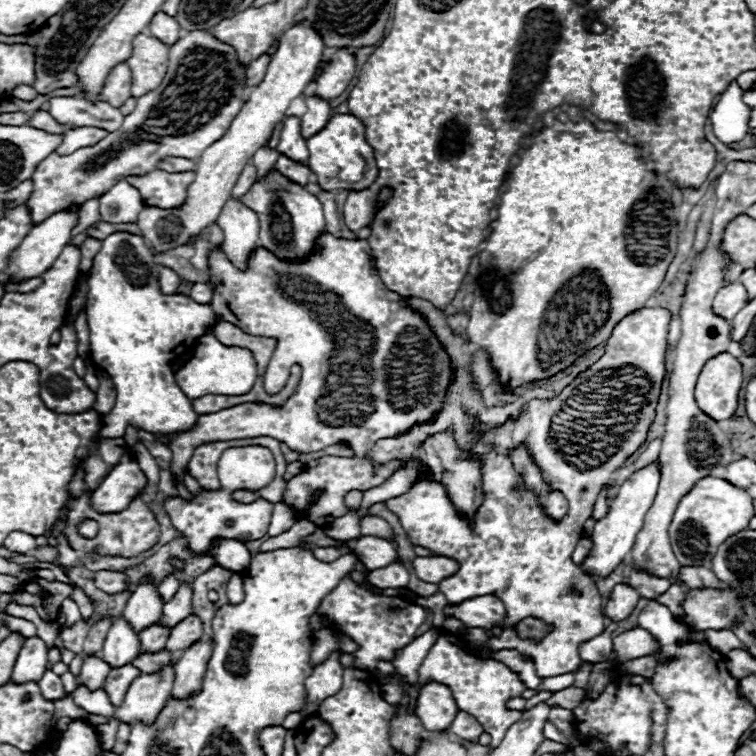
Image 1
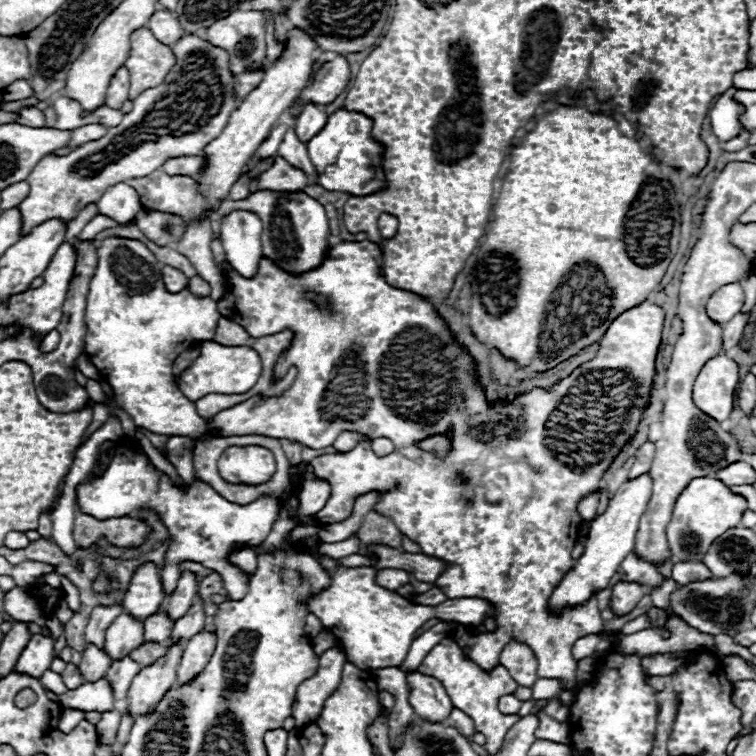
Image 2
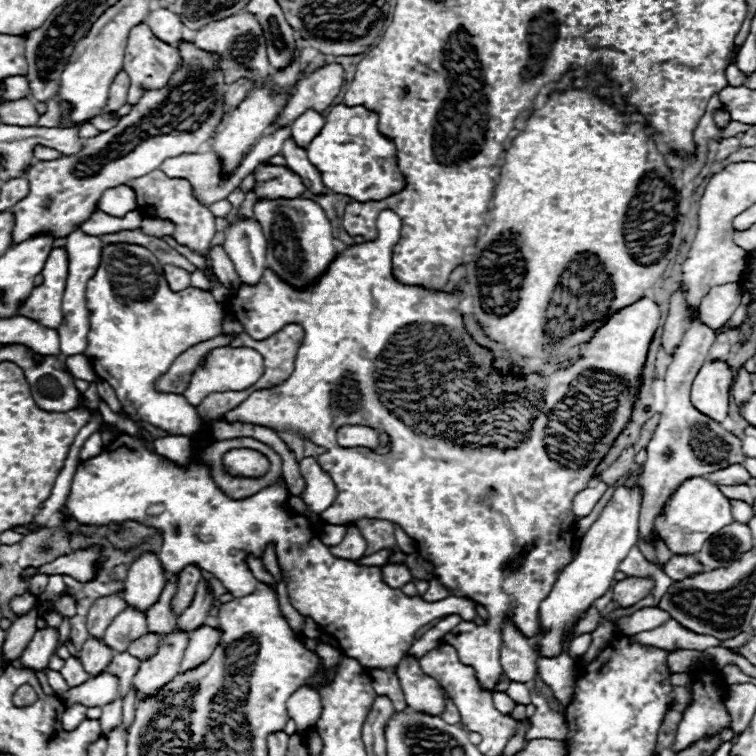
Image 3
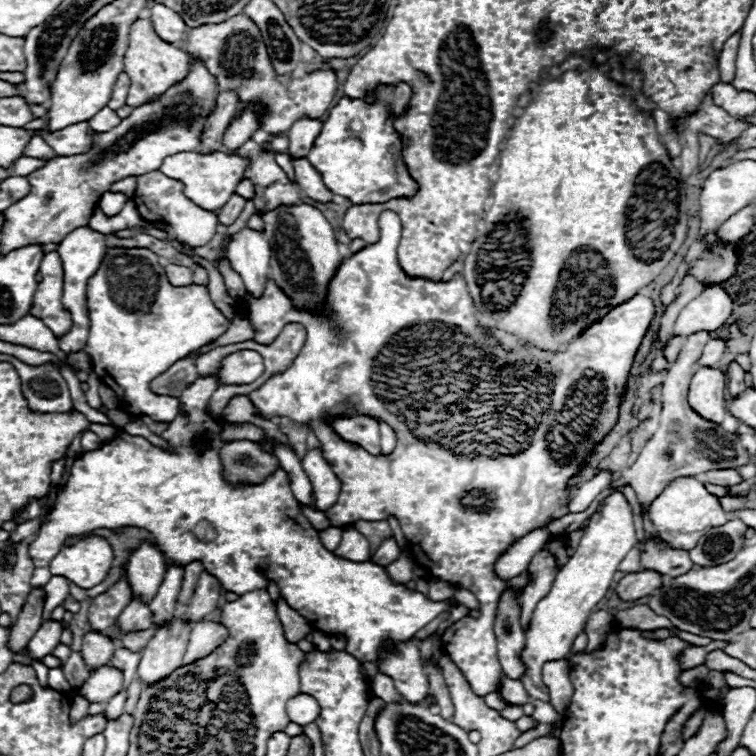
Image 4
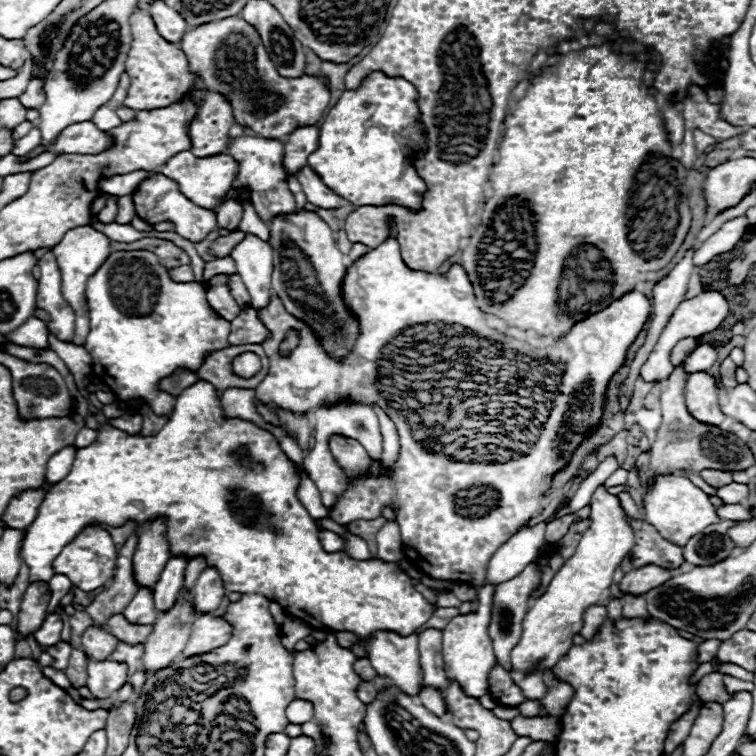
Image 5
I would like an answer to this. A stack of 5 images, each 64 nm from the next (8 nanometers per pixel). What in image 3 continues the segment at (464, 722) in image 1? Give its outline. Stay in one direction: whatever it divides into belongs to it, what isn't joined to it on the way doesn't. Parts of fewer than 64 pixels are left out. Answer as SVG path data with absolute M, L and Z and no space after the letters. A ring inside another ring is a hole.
M442 690L442 696L444 696L444 702L446 702L446 710L442 712L442 720L446 720L448 724L458 724L460 722L460 714L458 714L456 706L452 704L450 696L446 694L446 690Z

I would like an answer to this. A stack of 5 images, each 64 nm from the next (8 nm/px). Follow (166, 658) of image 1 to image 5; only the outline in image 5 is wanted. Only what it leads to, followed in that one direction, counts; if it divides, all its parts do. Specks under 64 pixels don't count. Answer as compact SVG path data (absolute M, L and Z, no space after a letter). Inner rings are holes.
M114 614L110 616L110 620L106 622L106 626L110 628L110 632L118 638L124 640L128 644L144 644L148 634L152 632L150 624L130 624L128 620L124 620L124 614Z

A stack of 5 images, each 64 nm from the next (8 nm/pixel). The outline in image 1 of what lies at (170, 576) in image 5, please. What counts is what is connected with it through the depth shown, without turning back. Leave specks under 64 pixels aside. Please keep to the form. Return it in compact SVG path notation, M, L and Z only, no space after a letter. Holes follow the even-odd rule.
M156 622L156 624L152 624L152 626L148 626L148 628L144 628L140 632L140 644L142 644L140 648L148 650L148 652L158 652L158 650L162 650L166 646L168 636L170 636L170 628L160 626Z

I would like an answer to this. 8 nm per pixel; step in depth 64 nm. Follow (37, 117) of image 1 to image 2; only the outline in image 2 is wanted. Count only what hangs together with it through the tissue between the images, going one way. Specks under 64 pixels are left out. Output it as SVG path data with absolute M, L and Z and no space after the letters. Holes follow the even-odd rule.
M32 106L32 108L22 108L20 112L16 112L18 114L18 124L36 124L36 128L38 126L44 126L44 112L42 110L38 110L36 106Z

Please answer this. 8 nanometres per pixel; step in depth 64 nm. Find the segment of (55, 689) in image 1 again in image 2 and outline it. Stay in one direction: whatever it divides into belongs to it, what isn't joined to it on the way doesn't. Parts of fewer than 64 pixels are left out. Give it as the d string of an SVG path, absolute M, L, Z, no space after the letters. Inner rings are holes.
M46 670L44 676L40 678L40 682L42 682L44 688L52 690L54 694L64 694L64 692L68 690L68 688L64 686L64 682L62 682L62 676L56 674L56 672L52 672L52 670Z

